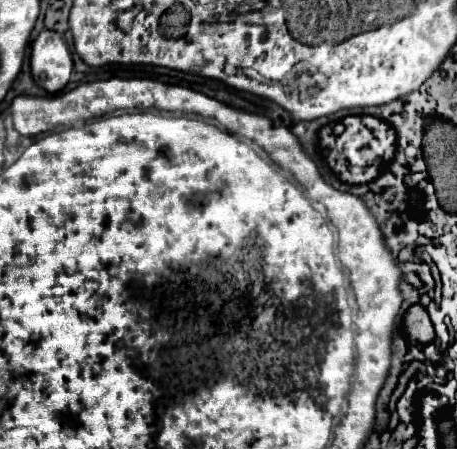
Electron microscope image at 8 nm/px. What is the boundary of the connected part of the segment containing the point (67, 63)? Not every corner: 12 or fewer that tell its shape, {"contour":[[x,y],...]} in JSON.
{"contour":[[43,30],[31,46],[33,80],[61,92],[73,72],[67,44]]}

